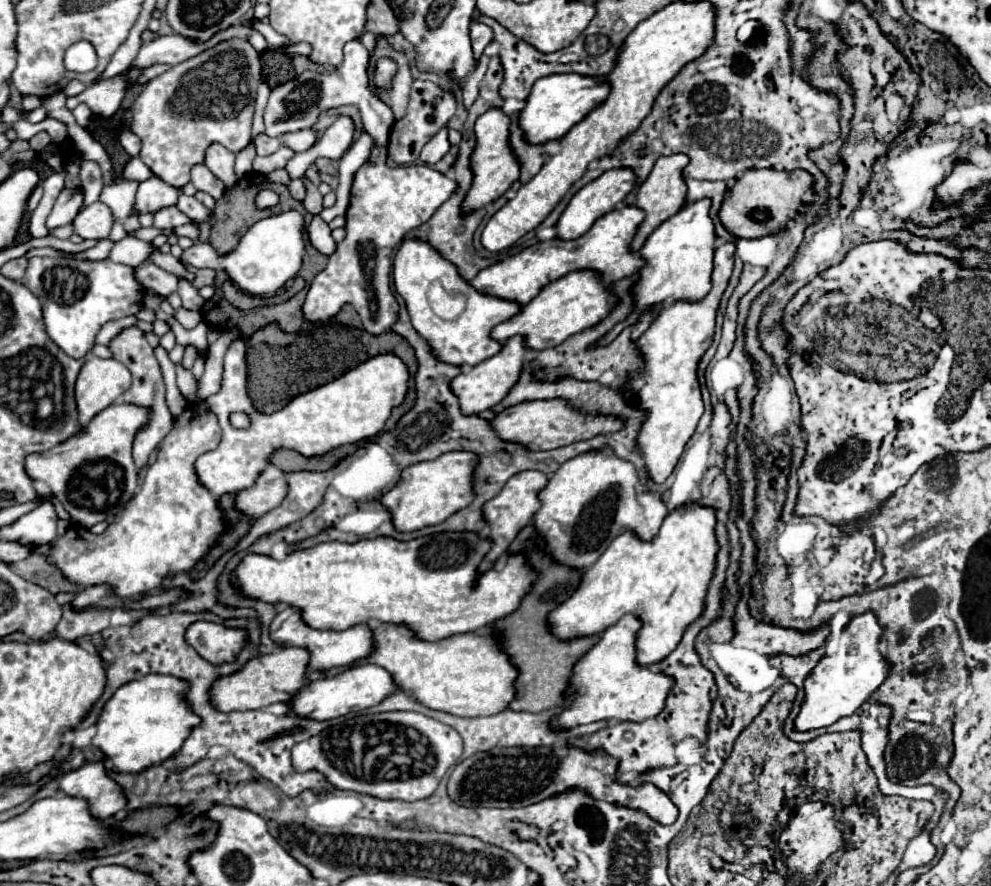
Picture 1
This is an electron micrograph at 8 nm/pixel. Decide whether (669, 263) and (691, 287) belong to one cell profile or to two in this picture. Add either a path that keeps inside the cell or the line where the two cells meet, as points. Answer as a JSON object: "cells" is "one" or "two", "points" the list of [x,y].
{"cells":"one","points":[[684,273]]}

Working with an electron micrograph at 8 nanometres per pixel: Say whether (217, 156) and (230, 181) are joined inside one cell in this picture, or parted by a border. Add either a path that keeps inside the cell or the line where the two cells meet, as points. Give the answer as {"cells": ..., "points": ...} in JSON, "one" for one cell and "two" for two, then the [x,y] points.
{"cells":"one","points":[[225,168]]}

